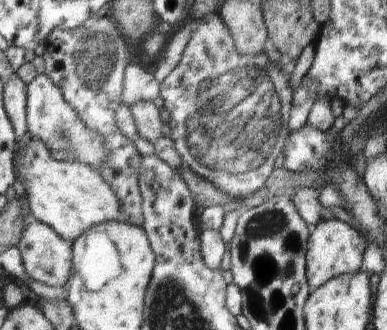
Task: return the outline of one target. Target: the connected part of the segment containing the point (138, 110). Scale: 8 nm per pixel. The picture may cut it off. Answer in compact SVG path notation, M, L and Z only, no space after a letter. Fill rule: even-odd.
M139 101L137 105L129 107L135 119L135 126L139 136L154 144L159 137L167 134L166 126L161 119L160 104L151 101Z

